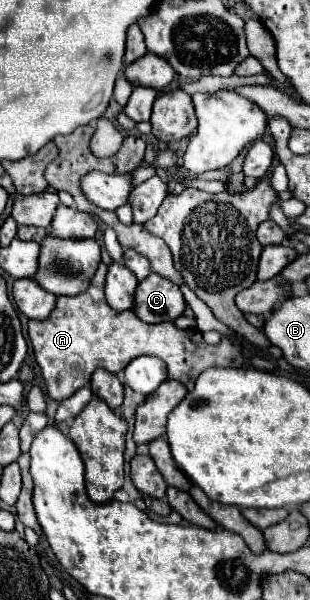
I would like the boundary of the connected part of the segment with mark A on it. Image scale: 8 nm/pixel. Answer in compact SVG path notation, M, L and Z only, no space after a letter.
M99 263L99 269L87 291L75 297L57 297L53 313L43 319L28 322L28 335L33 345L37 365L41 367L47 393L55 401L63 401L77 389L87 387L95 369L119 373L139 355L155 355L169 367L169 379L181 381L187 391L193 391L195 379L209 367L243 367L245 357L241 345L223 337L217 345L203 341L197 329L179 329L175 323L149 325L141 321L133 311L115 311L109 307L103 295L107 265Z

